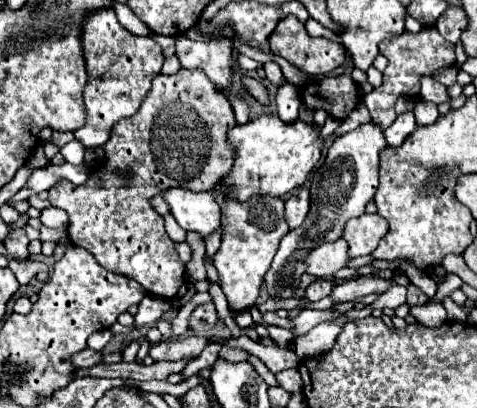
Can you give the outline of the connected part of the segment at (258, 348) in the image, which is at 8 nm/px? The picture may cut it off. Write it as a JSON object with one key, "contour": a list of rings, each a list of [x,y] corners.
{"contour":[[[253,323],[251,326],[242,329],[242,334],[239,338],[229,338],[227,340],[227,346],[231,348],[241,348],[249,354],[255,354],[257,358],[261,358],[267,368],[271,372],[281,372],[285,368],[297,368],[299,366],[299,358],[297,354],[291,350],[291,348],[269,348],[269,346],[263,346],[263,344],[257,344],[253,342],[249,336],[247,336],[247,330],[255,329],[258,326],[257,323]]]}

